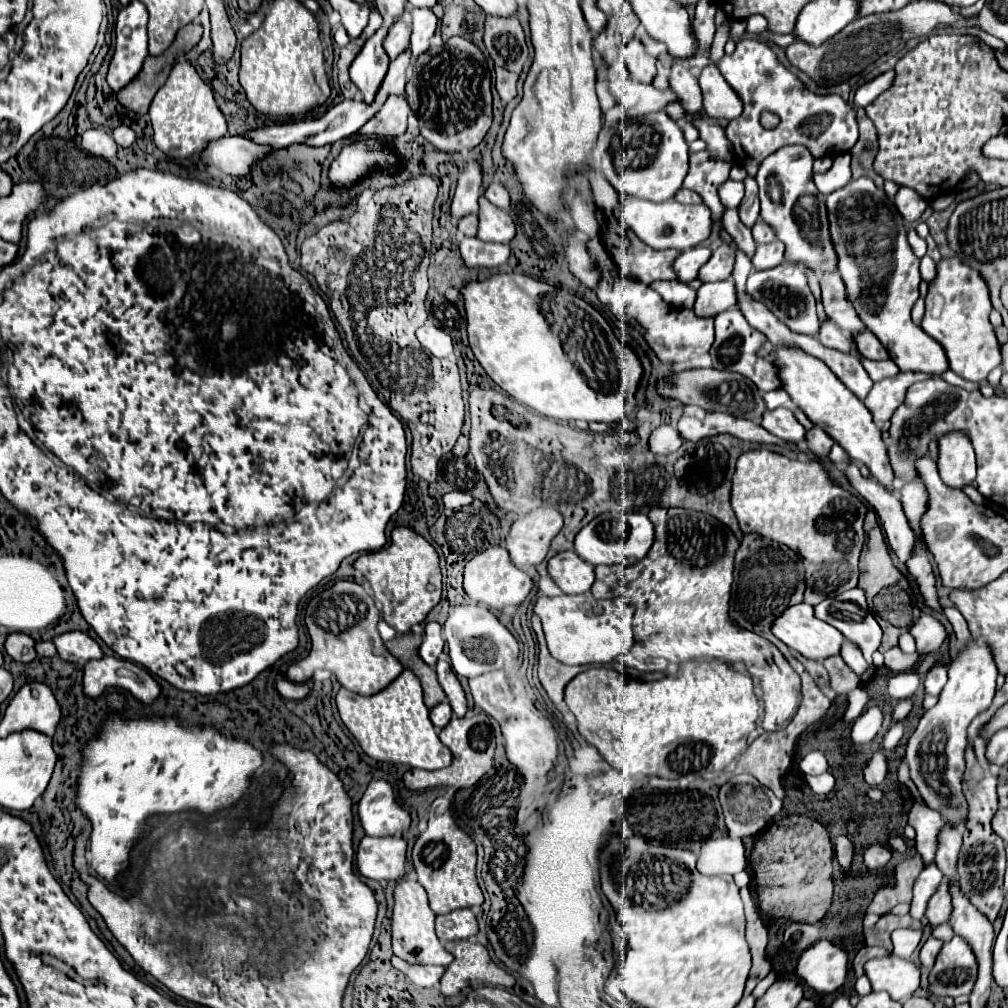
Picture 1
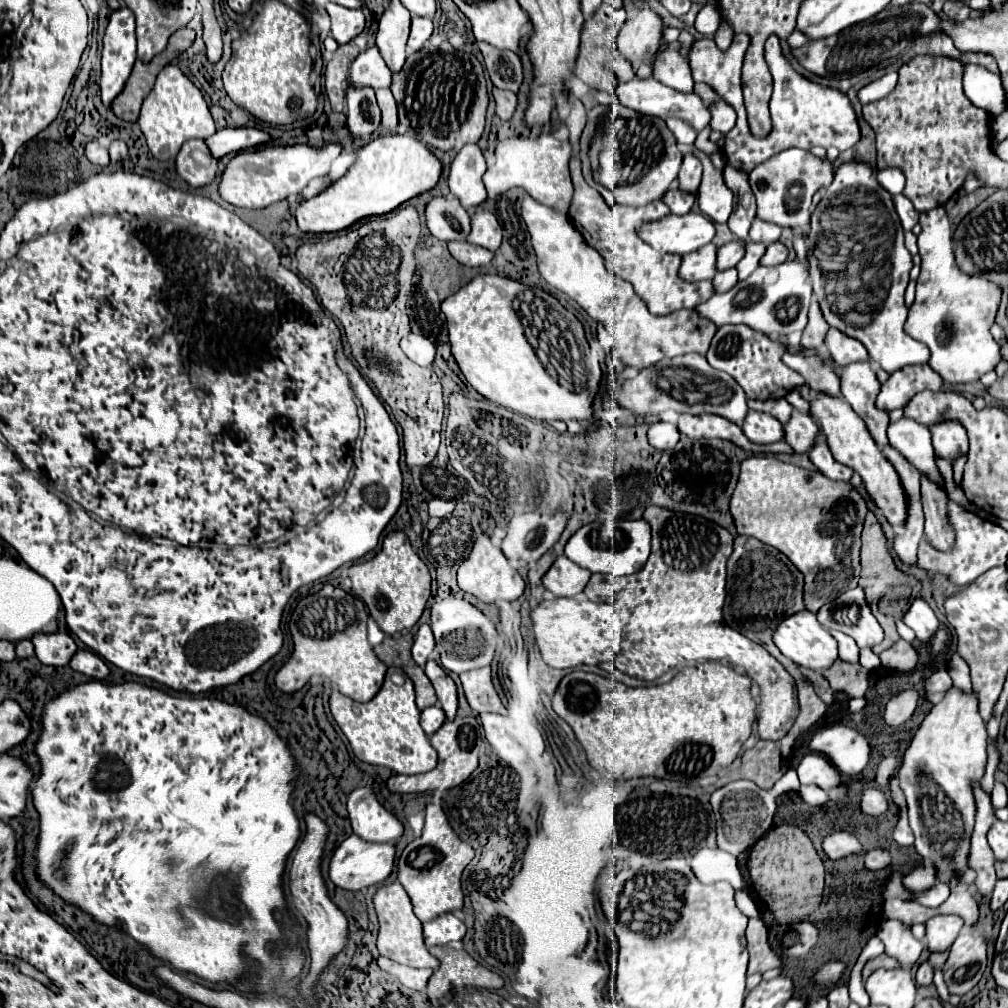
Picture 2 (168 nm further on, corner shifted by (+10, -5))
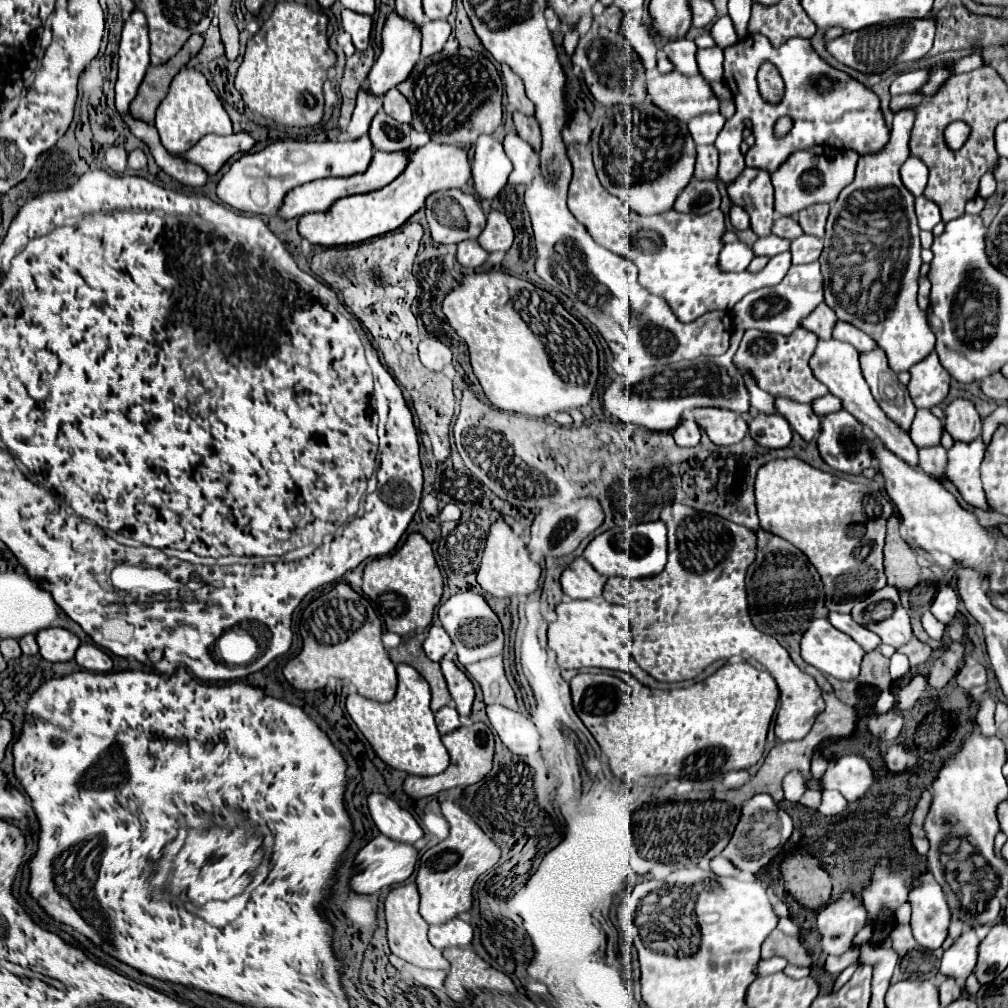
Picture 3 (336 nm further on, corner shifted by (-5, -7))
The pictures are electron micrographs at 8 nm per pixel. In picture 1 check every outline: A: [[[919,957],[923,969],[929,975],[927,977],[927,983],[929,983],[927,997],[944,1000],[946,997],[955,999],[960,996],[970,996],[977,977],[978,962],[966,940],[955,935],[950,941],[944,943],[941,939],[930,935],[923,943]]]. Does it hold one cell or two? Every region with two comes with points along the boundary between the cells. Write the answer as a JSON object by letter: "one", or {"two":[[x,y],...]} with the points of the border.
{"A":{"two":[[944,943],[940,947],[934,963],[926,971]]}}

